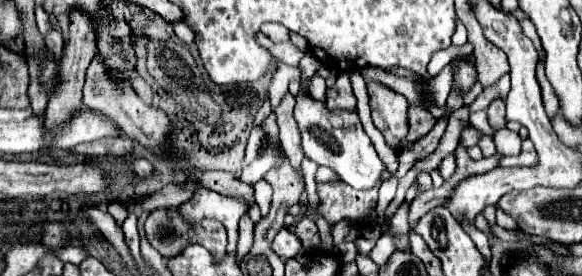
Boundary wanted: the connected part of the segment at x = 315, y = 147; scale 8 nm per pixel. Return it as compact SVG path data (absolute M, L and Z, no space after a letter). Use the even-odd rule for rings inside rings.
M307 53L299 63L301 89L295 97L295 109L293 109L293 117L301 131L303 155L315 161L317 165L331 167L341 181L345 181L355 189L377 187L381 183L381 173L385 171L385 165L381 163L371 139L363 131L357 111L343 111L343 109L329 111L321 101L315 101L309 93L305 93L305 81L313 77L313 67L319 67L317 57L313 57L313 53Z

